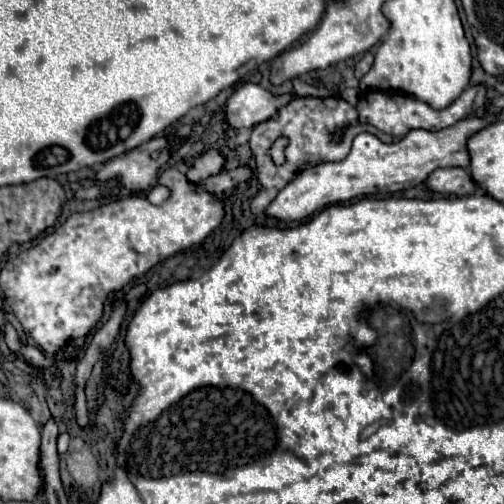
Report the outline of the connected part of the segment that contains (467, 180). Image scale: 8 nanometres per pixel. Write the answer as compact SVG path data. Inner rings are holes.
M450 167L450 169L436 169L426 185L436 191L436 193L444 193L444 195L472 195L476 193L480 187L478 183L472 179L468 169L462 167Z

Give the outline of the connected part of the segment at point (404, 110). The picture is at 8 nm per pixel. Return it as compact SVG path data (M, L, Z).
M476 85L476 87L468 87L450 107L442 109L442 111L436 111L432 109L430 105L418 101L418 99L412 99L404 93L390 93L390 91L366 91L360 95L360 101L356 105L358 109L358 119L360 123L368 123L368 125L374 125L376 129L392 135L392 137L404 137L410 129L428 129L428 131L438 131L438 129L444 129L444 127L450 127L454 123L458 123L460 119L468 117L474 109L474 105L478 101L486 101L486 89L482 85Z

